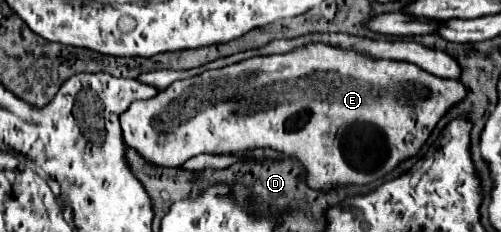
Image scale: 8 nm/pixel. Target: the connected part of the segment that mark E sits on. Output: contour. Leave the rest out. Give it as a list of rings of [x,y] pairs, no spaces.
[[[310,42],[306,46],[300,46],[292,52],[286,54],[272,54],[272,56],[254,56],[248,60],[242,60],[238,64],[226,66],[226,68],[218,68],[218,70],[206,70],[198,76],[186,78],[186,80],[176,80],[172,82],[172,86],[168,86],[166,90],[162,90],[156,98],[150,100],[138,100],[130,106],[130,110],[126,110],[126,114],[120,114],[120,128],[122,128],[122,136],[124,136],[124,146],[136,150],[148,164],[152,166],[160,166],[160,168],[178,168],[182,166],[188,158],[198,156],[198,154],[232,154],[238,150],[252,150],[252,148],[274,148],[284,152],[286,156],[296,158],[306,170],[308,170],[308,188],[312,190],[320,190],[320,192],[332,192],[340,186],[366,186],[374,180],[384,178],[386,174],[390,174],[400,162],[416,156],[420,152],[420,148],[424,146],[424,142],[428,140],[430,132],[436,128],[438,120],[458,102],[462,102],[466,98],[468,90],[460,80],[446,80],[446,78],[438,78],[434,74],[424,72],[422,68],[418,68],[416,64],[410,62],[398,62],[398,60],[384,60],[384,58],[370,58],[364,54],[358,54],[356,50],[348,50],[348,48],[340,48],[340,46],[330,46],[324,42]]]

